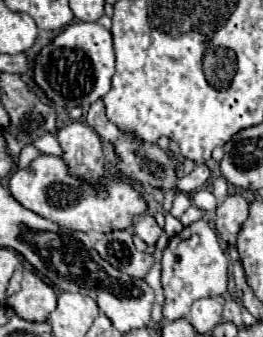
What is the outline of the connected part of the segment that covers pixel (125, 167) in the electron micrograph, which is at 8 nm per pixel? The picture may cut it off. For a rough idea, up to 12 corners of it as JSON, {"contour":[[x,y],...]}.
{"contour":[[101,100],[85,122],[113,144],[117,170],[135,184],[191,194],[209,180],[197,164],[181,162],[157,144],[139,140],[105,116]]}

